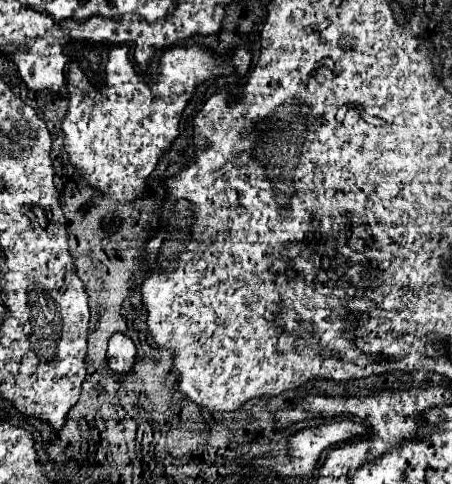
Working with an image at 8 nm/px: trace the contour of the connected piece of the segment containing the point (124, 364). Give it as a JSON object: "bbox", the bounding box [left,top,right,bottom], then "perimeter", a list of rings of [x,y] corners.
{"bbox":[108,333,136,373],"perimeter":[[[116,333],[108,343],[108,365],[114,373],[130,373],[136,363],[136,345],[132,339]]]}

